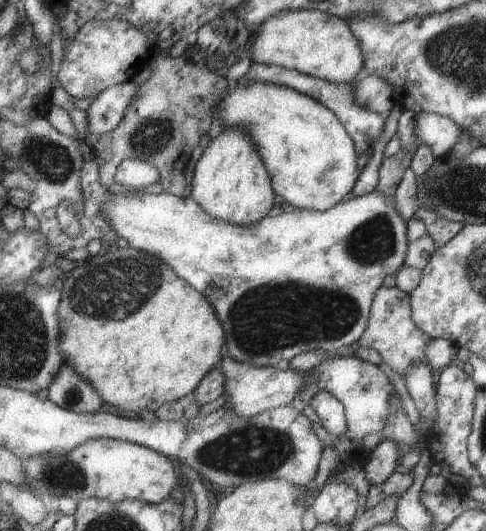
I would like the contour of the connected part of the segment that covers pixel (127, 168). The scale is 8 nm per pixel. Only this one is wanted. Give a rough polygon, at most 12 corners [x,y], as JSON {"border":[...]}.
{"border":[[123,160],[114,180],[139,191],[158,180],[158,171],[139,160]]}

